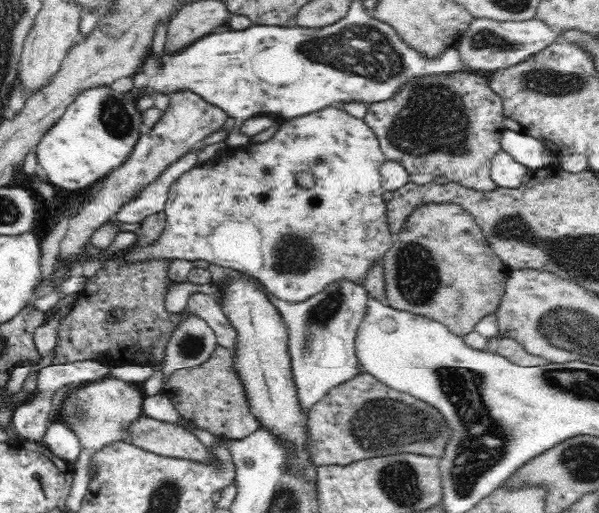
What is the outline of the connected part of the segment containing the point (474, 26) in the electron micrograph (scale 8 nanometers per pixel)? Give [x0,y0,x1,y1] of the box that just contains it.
[454,18,563,73]

